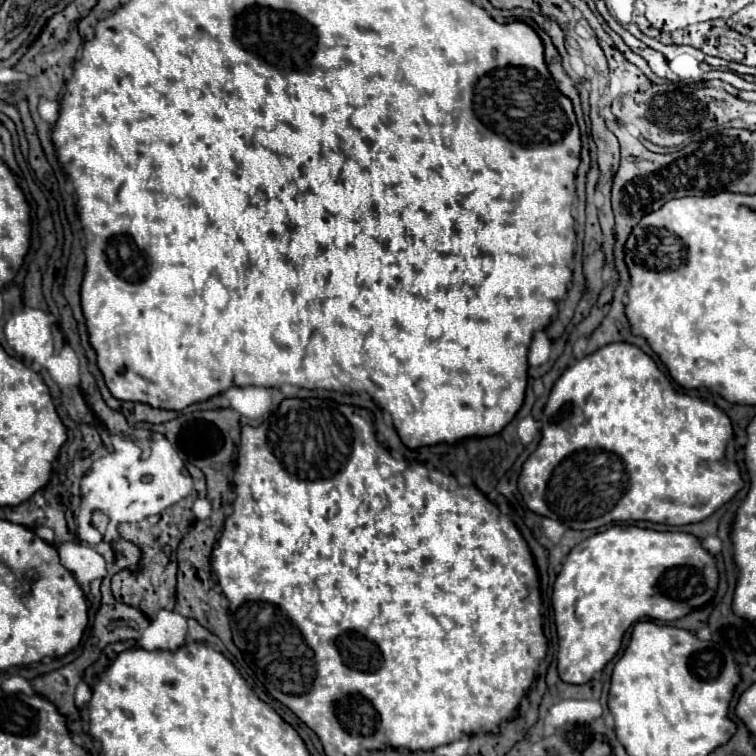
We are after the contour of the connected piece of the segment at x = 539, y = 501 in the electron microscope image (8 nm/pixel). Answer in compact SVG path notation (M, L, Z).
M605 345L565 369L543 413L541 441L523 463L517 487L531 511L571 529L599 529L615 521L699 523L743 487L737 465L727 461L727 445L733 439L729 417L699 397L675 391L653 359L635 345Z

